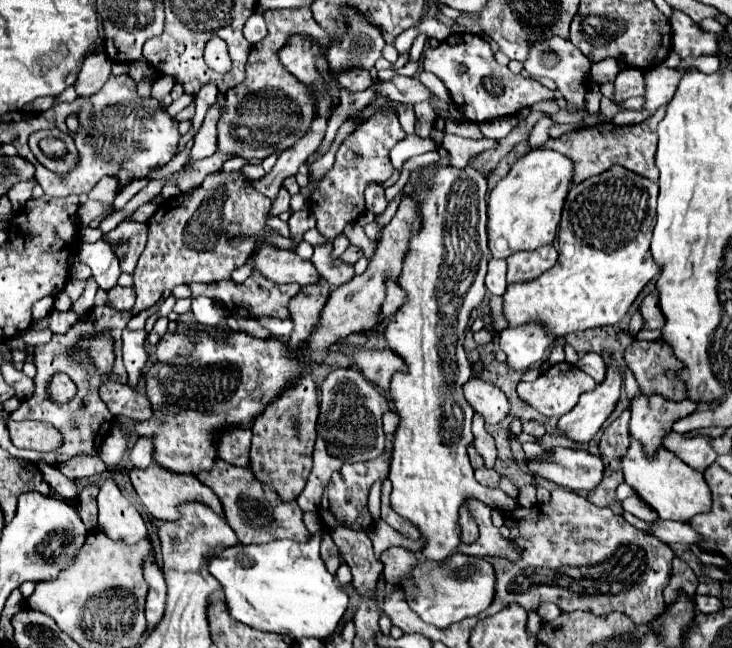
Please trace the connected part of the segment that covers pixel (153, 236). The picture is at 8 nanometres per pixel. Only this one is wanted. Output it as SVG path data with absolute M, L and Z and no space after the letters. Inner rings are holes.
M238 170L212 172L192 192L162 202L156 214L148 220L148 244L134 270L136 306L132 316L150 310L166 290L172 290L178 284L208 284L230 278L232 270L240 268L256 248L256 238L266 224L266 214L272 202L257 192ZM232 222L240 226L238 236L244 238L244 242L234 246L234 238L228 236L228 226Z

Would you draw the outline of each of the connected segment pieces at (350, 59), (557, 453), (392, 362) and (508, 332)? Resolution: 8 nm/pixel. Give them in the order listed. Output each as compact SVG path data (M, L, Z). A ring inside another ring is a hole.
M344 6L344 16L348 18L348 32L336 44L330 42L326 50L326 60L330 70L338 76L340 68L346 66L362 66L372 68L374 62L382 56L384 38L376 26L372 26L362 14Z
M554 448L546 462L528 462L528 468L534 476L542 476L544 472L544 478L558 486L586 492L594 490L604 474L604 462L600 456L572 448Z
M352 350L354 354L348 354L352 358L352 362L358 364L360 372L376 386L380 386L382 390L390 388L390 380L392 374L396 370L404 368L404 362L392 354L392 350Z
M526 322L524 326L508 326L500 334L500 348L508 356L508 366L514 370L528 370L544 360L544 352L556 340L540 322Z

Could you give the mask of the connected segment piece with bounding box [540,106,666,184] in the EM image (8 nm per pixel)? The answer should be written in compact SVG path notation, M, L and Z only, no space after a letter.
M666 106L658 108L654 116L650 116L646 122L642 124L634 124L634 126L616 126L616 124L598 124L598 126L590 126L590 128L580 128L574 130L570 134L564 134L556 140L546 140L540 148L548 148L548 150L556 150L560 154L566 154L568 158L572 158L574 162L574 176L572 182L582 182L590 176L596 176L604 170L608 170L614 164L620 164L640 176L646 176L650 180L658 180L658 170L654 166L654 154L656 154L656 126L658 122L664 118Z

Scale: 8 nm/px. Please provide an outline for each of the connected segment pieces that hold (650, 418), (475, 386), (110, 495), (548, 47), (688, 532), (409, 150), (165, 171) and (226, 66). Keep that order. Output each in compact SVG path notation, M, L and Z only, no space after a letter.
M636 396L632 402L632 420L630 434L638 440L648 456L656 454L662 448L664 438L672 432L672 424L694 410L698 410L696 402L670 402L662 396Z
M470 378L464 384L464 396L474 408L474 412L484 416L486 424L498 424L506 416L510 416L508 398L498 386L490 382L484 382L480 378Z
M112 478L100 488L98 494L98 528L106 536L122 536L128 544L136 544L148 536L144 518L122 496Z
M558 36L538 42L538 44L532 44L530 56L524 62L524 68L532 78L550 78L556 84L556 90L562 92L564 100L570 106L574 106L574 110L582 108L584 94L586 94L586 82L590 76L590 66L592 66L592 62L576 46L572 46L572 42L558 38Z
M658 520L654 522L652 534L666 542L666 544L684 544L684 546L696 546L700 542L700 534L688 524L688 522L672 522L672 520Z
M412 134L412 136L406 136L402 142L398 142L392 150L390 150L390 162L396 170L402 168L402 162L406 162L408 158L412 156L418 156L418 154L424 154L424 152L430 152L430 150L438 150L440 144L432 138L426 138L422 140L420 136Z
M191 139L187 143L185 149L179 155L176 155L168 164L159 168L158 170L156 169L152 170L152 172L148 172L146 180L158 180L164 176L181 171L185 165L186 158L190 154L192 146L193 139Z
M212 38L205 46L204 60L213 70L226 73L231 70L232 62L226 44L220 38Z

